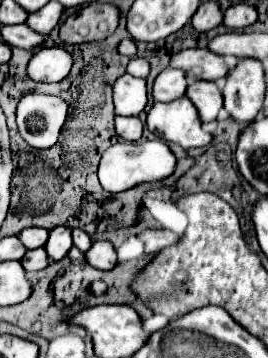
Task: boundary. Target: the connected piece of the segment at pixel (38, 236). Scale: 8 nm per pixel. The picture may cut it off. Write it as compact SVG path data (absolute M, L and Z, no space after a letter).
M25 228L25 230L19 234L19 240L23 242L25 248L33 250L33 248L45 246L47 236L49 236L49 232L47 232L45 228Z

